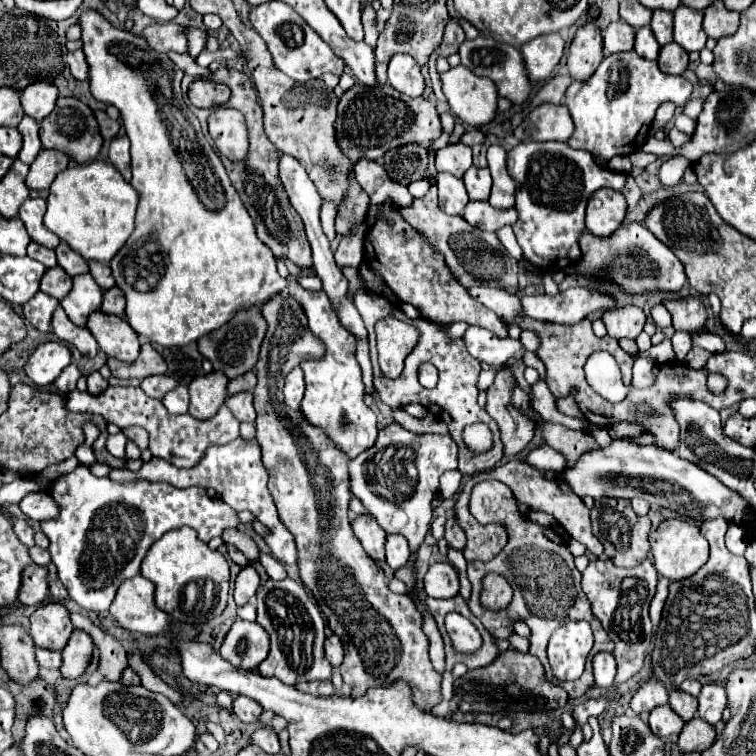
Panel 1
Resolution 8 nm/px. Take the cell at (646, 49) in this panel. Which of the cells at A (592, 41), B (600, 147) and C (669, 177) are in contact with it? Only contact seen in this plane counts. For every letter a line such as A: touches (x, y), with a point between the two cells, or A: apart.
A: apart
B: touches (642, 56)
C: apart

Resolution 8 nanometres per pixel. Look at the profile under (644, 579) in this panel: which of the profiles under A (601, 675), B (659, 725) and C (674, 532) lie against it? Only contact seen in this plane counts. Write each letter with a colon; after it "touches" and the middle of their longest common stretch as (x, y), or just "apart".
A: touches (616, 666)
B: apart
C: touches (654, 566)

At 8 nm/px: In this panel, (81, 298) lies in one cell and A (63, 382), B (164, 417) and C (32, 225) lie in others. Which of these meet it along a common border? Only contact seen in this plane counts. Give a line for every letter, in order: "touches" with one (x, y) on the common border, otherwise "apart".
A: apart
B: apart
C: apart

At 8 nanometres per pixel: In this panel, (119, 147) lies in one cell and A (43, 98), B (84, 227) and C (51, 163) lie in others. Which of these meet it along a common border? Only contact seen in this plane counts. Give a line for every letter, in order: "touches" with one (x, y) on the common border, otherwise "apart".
A: apart
B: touches (119, 172)
C: apart

